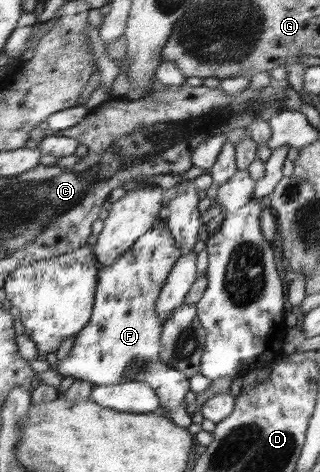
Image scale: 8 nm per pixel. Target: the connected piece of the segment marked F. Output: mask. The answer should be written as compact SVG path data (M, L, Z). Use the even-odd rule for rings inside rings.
M159 222L145 233L119 260L98 272L97 294L94 299L90 325L75 337L69 354L58 360L57 371L61 376L86 380L95 386L111 386L128 380L146 382L159 395L161 408L170 412L167 418L187 428L192 416L183 403L189 392L189 377L170 364L160 360L161 327L164 322L155 310L171 270L181 257L181 247L165 222Z

